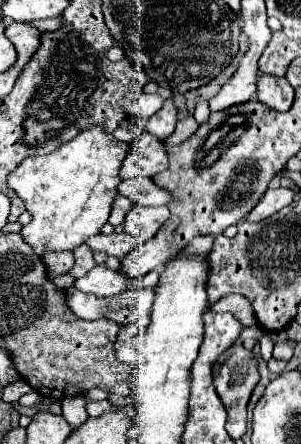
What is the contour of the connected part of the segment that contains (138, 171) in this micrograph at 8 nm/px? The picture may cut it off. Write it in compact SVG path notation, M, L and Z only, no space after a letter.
M142 131L142 135L130 145L128 155L122 161L120 177L122 179L130 179L136 175L154 177L156 173L162 173L166 165L168 165L166 147L156 137L150 137L146 131Z

